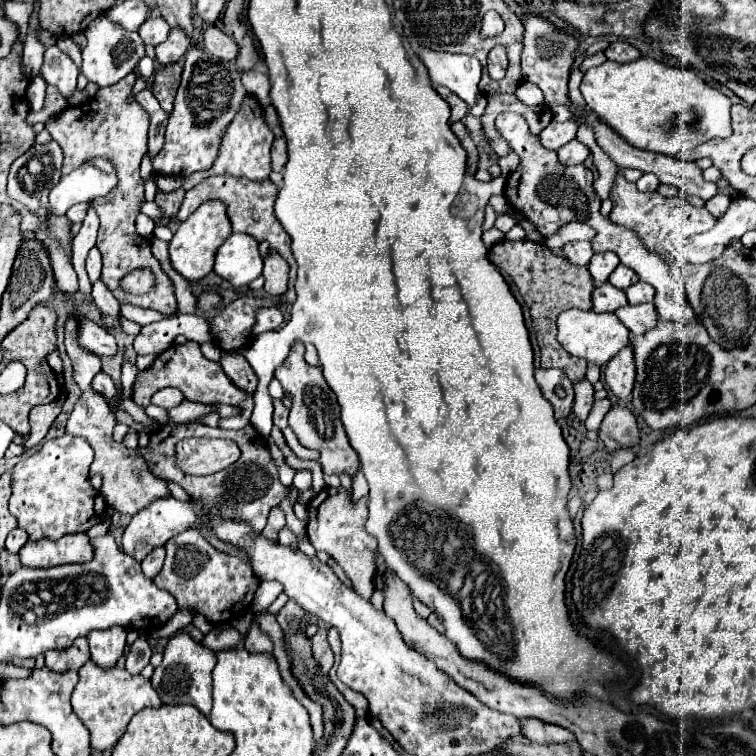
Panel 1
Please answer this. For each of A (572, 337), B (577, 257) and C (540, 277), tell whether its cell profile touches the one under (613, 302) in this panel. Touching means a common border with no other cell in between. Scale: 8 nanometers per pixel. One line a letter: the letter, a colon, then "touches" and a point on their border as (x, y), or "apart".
A: touches (601, 312)
B: apart
C: touches (591, 300)

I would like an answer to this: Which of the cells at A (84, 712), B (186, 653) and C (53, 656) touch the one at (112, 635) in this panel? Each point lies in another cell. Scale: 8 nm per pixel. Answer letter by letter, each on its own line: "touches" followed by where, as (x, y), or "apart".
A: touches (102, 667)
B: apart
C: touches (88, 647)

